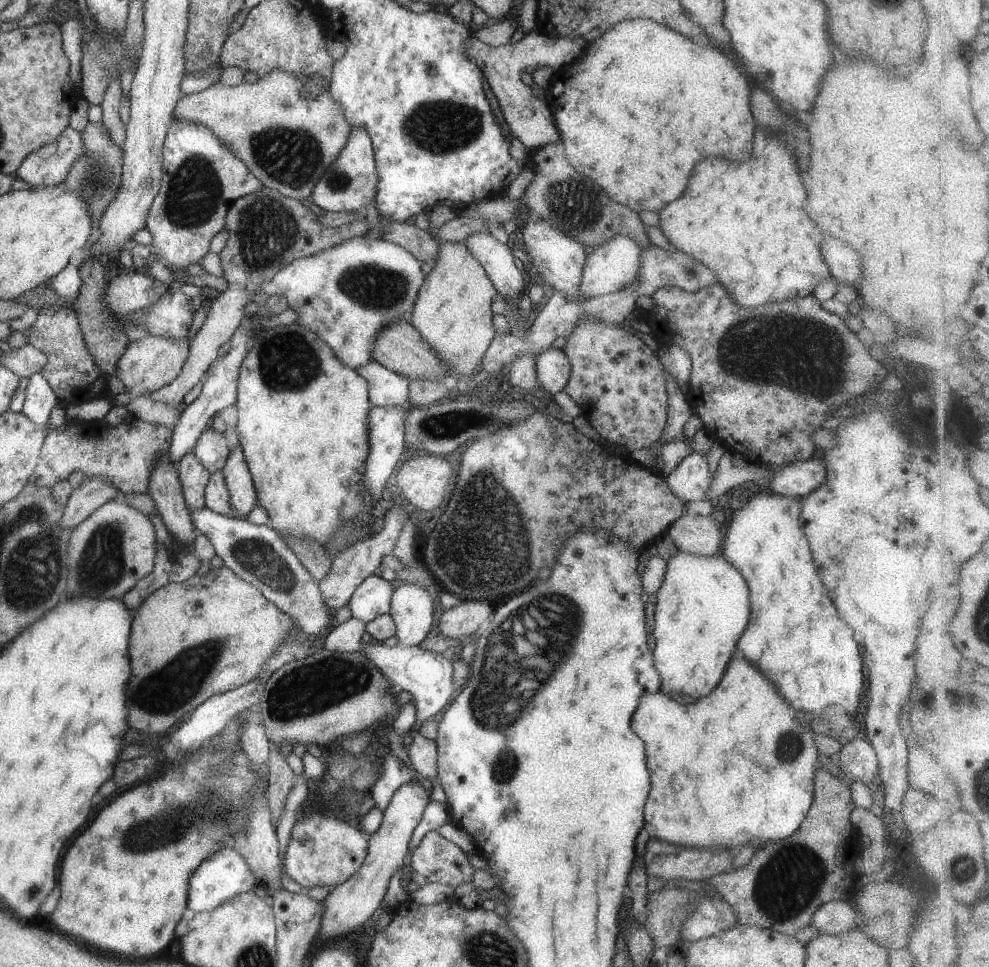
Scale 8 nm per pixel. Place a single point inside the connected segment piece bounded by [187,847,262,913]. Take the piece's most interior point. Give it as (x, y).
(215, 881)

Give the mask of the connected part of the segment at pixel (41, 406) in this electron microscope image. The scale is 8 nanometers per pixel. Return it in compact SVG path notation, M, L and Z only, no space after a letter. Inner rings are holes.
M41 372L31 376L25 394L21 413L37 425L45 425L59 398Z

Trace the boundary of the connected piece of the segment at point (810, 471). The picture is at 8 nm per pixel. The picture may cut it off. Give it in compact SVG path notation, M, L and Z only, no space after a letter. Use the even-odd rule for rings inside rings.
M822 459L796 461L780 467L774 473L769 490L789 497L803 499L825 481L825 464Z

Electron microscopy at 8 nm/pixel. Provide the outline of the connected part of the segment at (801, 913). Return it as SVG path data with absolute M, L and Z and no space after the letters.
M821 769L815 774L815 785L813 786L813 801L809 811L806 813L806 818L800 823L800 826L790 836L777 841L766 841L764 846L756 851L756 853L750 859L748 864L739 869L730 870L728 873L720 873L714 875L709 884L714 886L722 900L726 901L734 909L737 922L741 925L756 925L765 929L774 929L785 935L795 935L801 928L811 924L812 915L816 912L819 906L822 906L828 901L841 901L850 900L852 888L854 887L855 880L857 878L854 865L850 862L854 862L854 854L856 854L856 832L854 832L854 825L851 821L851 812L855 808L854 801L851 797L851 789L849 784L844 784L839 778L832 775L829 770Z

